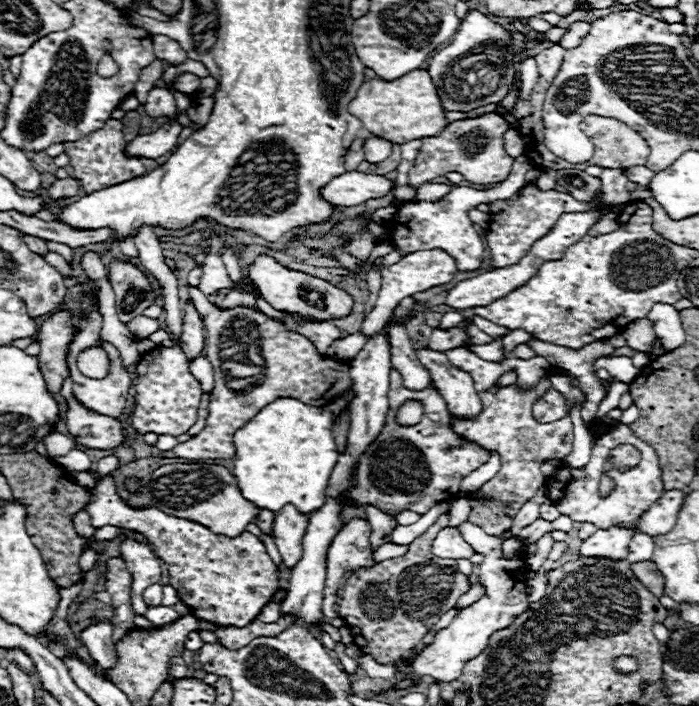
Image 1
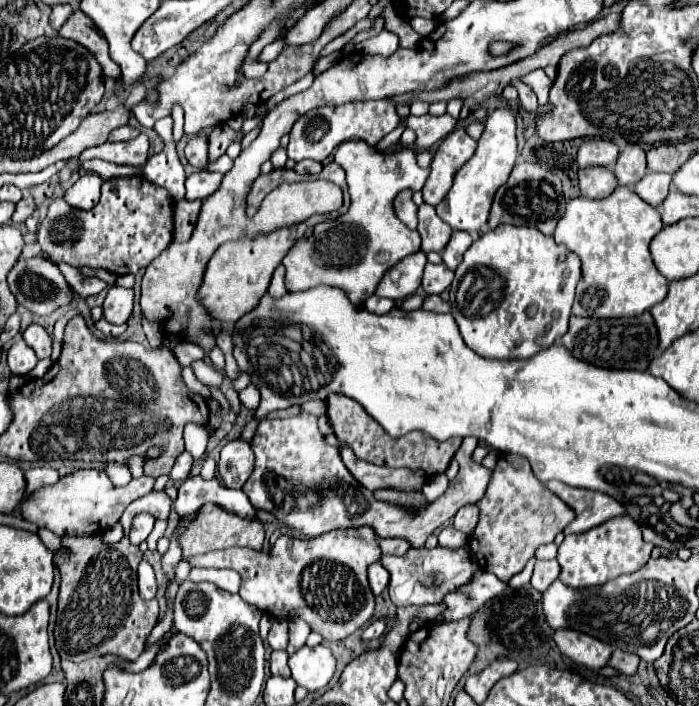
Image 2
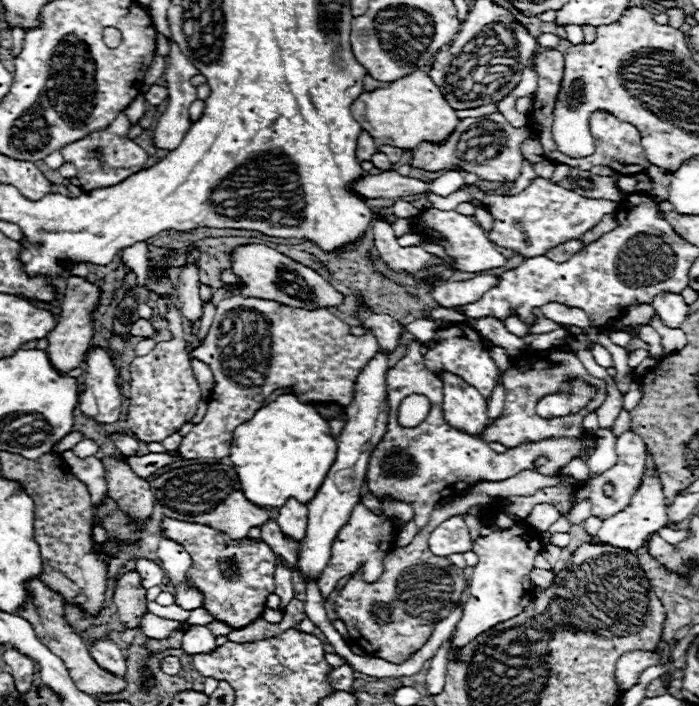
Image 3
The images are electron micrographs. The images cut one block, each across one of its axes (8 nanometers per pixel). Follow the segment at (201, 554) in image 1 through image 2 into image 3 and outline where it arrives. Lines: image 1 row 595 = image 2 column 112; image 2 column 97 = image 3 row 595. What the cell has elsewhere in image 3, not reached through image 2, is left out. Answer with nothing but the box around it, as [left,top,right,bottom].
[164,518,276,628]

